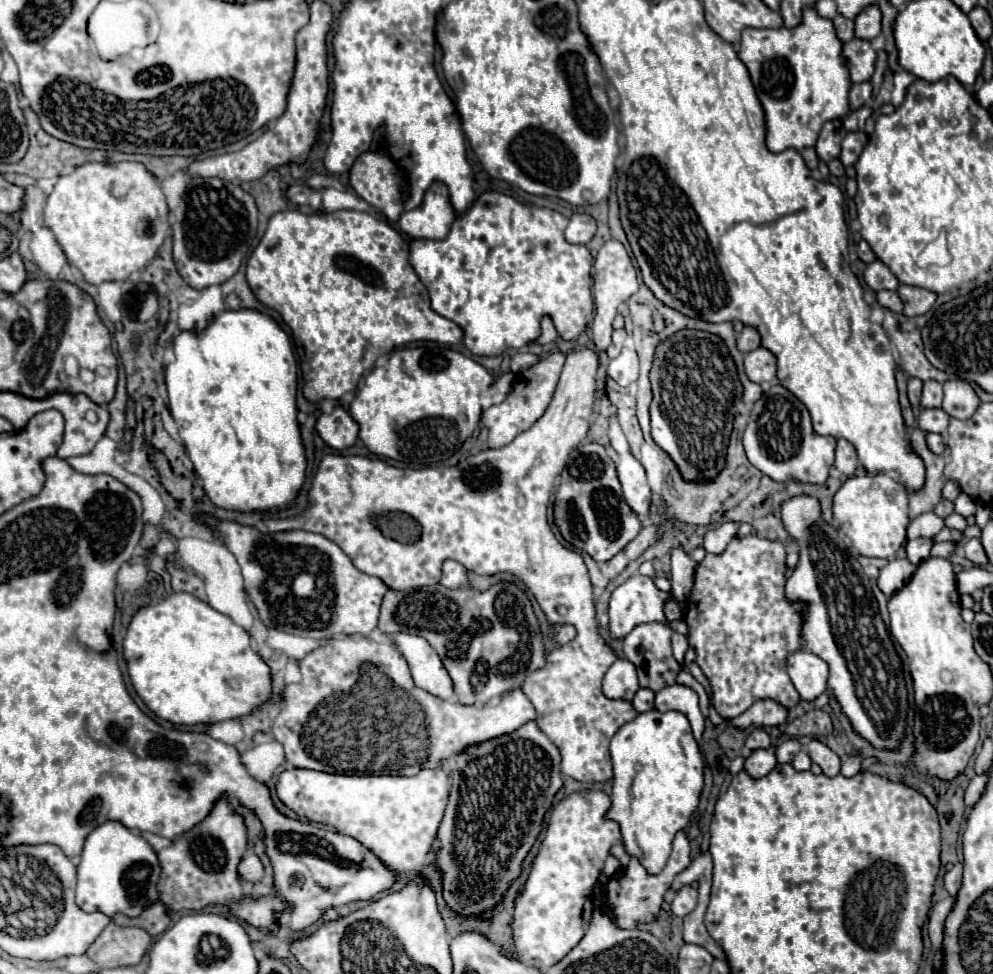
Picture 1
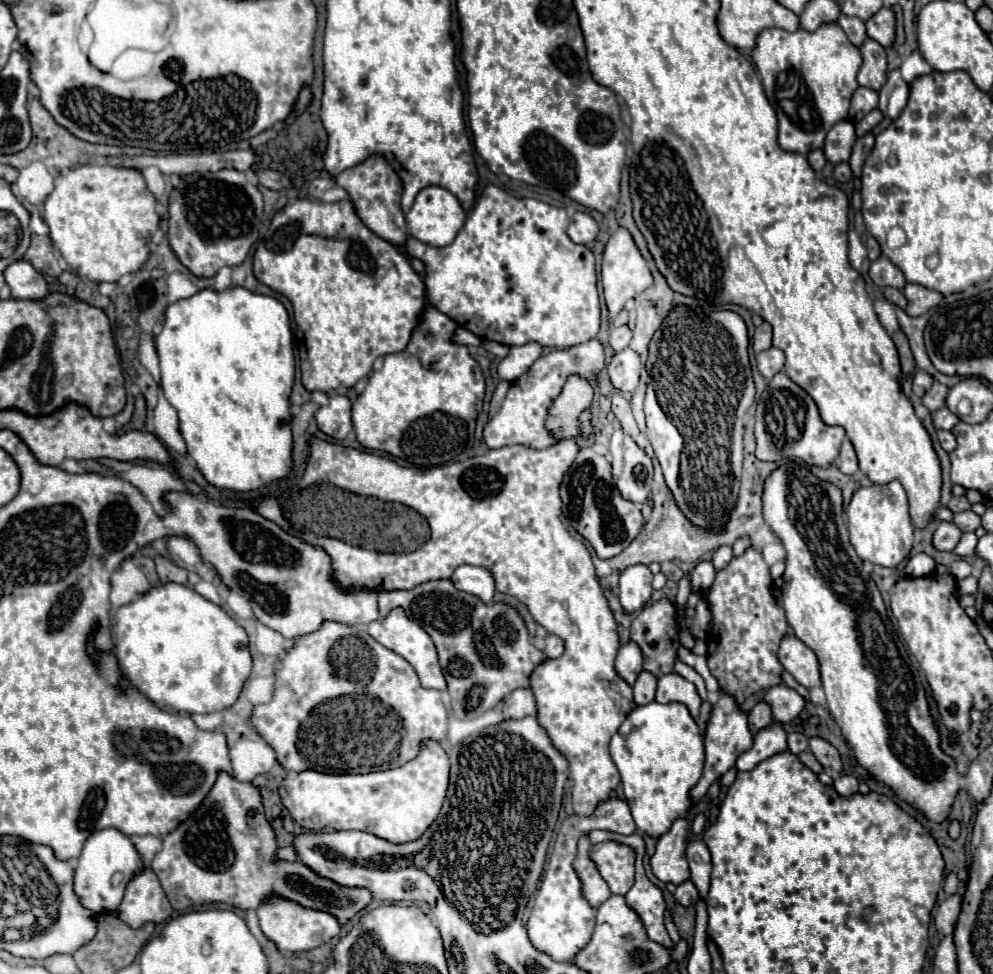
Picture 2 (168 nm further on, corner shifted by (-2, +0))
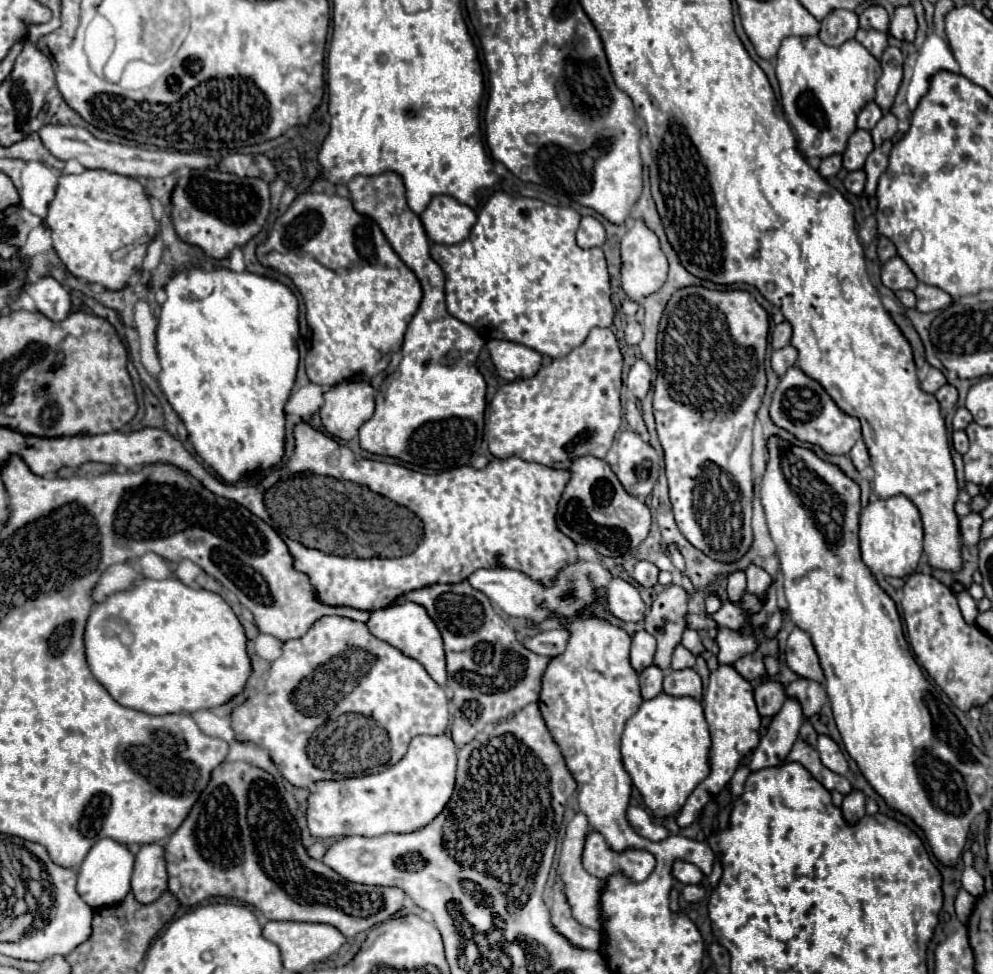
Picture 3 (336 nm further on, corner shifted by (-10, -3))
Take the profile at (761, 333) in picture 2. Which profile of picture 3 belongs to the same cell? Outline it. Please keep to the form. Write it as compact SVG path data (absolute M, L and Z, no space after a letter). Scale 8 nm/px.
M789 322L777 324L775 330L773 330L773 334L771 334L771 346L773 346L775 350L779 350L779 348L787 346L789 340L791 340L791 324L789 324Z

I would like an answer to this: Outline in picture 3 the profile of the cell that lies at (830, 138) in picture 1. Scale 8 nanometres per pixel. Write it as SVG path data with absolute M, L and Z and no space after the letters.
M855 130L849 136L847 148L843 152L843 166L847 170L861 170L867 154L873 150L871 134L867 130Z

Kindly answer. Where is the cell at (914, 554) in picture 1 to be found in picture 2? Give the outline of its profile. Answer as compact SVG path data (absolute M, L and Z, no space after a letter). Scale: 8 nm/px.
M939 521L937 529L935 529L935 535L933 535L933 545L939 549L939 551L953 551L955 545L959 543L961 539L961 529L951 523L951 521Z

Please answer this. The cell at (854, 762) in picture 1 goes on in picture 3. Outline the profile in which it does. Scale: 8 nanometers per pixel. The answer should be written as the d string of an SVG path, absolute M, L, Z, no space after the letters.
M851 790L849 794L845 794L841 810L843 810L845 820L849 824L855 824L857 820L861 820L865 816L865 794L859 790Z

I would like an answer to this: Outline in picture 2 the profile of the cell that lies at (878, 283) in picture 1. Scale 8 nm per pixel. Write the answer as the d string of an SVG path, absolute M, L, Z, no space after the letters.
M881 255L877 261L871 263L869 275L873 279L873 283L877 287L895 287L895 289L903 289L905 287L905 275L885 257Z

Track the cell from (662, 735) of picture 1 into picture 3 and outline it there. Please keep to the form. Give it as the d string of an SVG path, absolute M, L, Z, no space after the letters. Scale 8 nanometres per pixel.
M667 694L645 700L627 720L621 738L623 766L655 818L681 812L689 794L711 772L709 750L711 736L707 734L703 706L693 698L671 698Z

